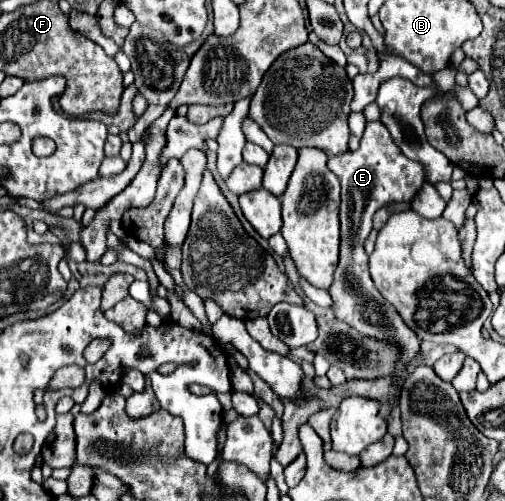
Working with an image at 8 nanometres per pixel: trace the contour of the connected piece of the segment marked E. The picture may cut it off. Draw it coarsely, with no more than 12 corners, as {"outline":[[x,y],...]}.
{"outline":[[382,121],[356,151],[328,157],[340,179],[336,319],[400,347],[420,339],[376,289],[364,241],[386,203],[412,201],[424,169]]}

